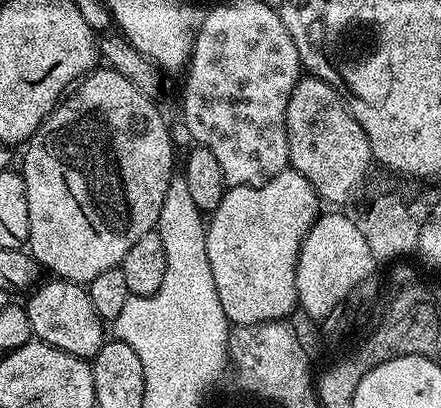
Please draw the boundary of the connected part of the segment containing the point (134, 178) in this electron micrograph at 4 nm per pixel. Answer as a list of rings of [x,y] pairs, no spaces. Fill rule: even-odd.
[[[100,66],[83,77],[61,99],[51,114],[38,126],[34,135],[23,145],[24,168],[22,167],[22,175],[26,182],[26,202],[30,210],[27,247],[41,269],[48,271],[49,268],[53,277],[86,286],[94,278],[98,278],[98,274],[103,274],[104,271],[111,268],[121,267],[126,258],[126,250],[130,250],[130,246],[134,246],[134,242],[138,242],[138,238],[142,238],[142,234],[155,229],[158,218],[162,214],[162,202],[166,198],[166,190],[174,175],[172,136],[168,133],[168,124],[164,121],[163,114],[156,109],[156,103],[157,101],[153,97],[142,94],[142,90],[135,88],[128,79],[122,78],[122,74],[118,74],[113,68]]]

